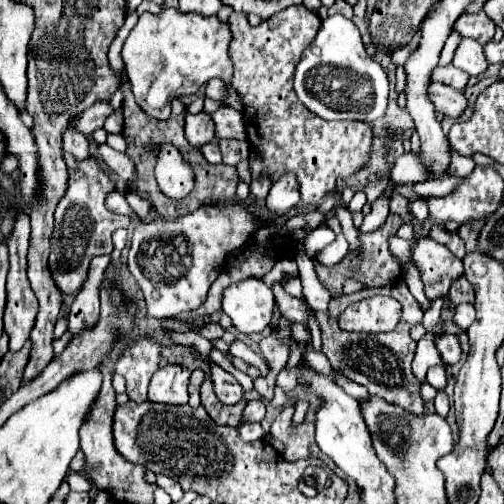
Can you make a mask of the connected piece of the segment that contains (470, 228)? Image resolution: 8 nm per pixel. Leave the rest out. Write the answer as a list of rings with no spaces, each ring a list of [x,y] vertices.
[[[484,218],[484,220],[482,221],[474,220],[472,222],[469,222],[468,224],[465,224],[459,227],[458,233],[459,233],[459,236],[465,242],[466,254],[471,253],[477,249],[478,234],[482,229],[482,226],[484,226],[485,221],[486,221],[486,218]]]

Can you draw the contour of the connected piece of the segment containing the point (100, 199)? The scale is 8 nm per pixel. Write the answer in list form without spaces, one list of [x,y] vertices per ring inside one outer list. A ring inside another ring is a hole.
[[[62,152],[62,158],[66,160],[66,166],[68,166],[68,186],[66,186],[66,194],[62,196],[54,212],[50,268],[52,268],[52,276],[56,278],[58,288],[64,294],[74,294],[88,276],[90,260],[96,254],[102,256],[114,250],[112,232],[116,228],[128,228],[130,218],[114,214],[106,208],[104,200],[110,192],[116,190],[116,184],[92,156],[88,156],[82,162],[76,162],[72,154]],[[96,244],[98,244],[98,250],[96,250]]]

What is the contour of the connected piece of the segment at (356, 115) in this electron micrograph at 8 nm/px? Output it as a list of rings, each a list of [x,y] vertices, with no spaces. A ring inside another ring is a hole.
[[[326,18],[312,40],[312,44],[302,52],[300,62],[296,64],[294,72],[294,92],[298,100],[316,116],[324,120],[362,120],[368,122],[370,118],[380,118],[388,104],[388,78],[378,62],[374,62],[362,44],[360,32],[348,18]]]

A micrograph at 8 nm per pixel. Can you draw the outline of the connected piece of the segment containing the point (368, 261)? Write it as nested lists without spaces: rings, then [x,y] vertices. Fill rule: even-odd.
[[[390,214],[386,218],[386,222],[372,234],[360,234],[360,240],[362,240],[362,256],[346,256],[340,264],[336,266],[322,266],[318,262],[314,262],[314,268],[316,268],[316,274],[320,278],[320,282],[330,290],[330,294],[336,298],[336,296],[342,296],[342,284],[346,278],[356,278],[360,280],[364,286],[372,288],[372,286],[384,286],[384,284],[394,284],[396,280],[400,280],[400,264],[396,258],[392,258],[390,250],[388,250],[388,238],[396,234],[396,230],[402,226],[402,218],[398,214]]]

